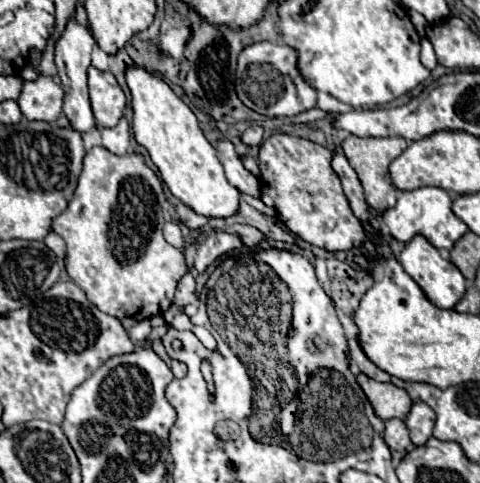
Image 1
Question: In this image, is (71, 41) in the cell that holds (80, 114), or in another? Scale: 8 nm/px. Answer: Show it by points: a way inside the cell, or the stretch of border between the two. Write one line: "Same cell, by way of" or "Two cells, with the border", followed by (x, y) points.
Same cell, by way of (75, 78)

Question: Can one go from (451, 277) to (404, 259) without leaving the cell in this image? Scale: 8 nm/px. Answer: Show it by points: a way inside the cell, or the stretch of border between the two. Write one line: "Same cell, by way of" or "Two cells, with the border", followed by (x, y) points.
Same cell, by way of (425, 268)

